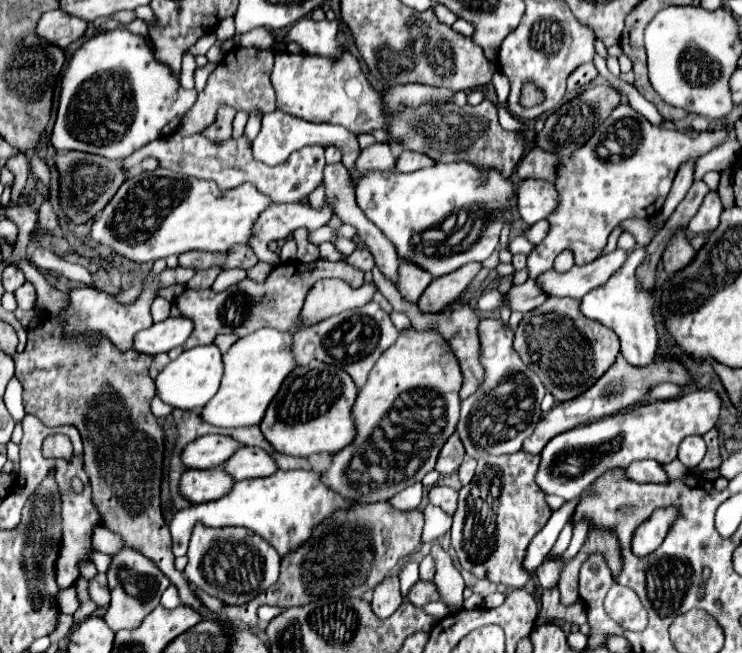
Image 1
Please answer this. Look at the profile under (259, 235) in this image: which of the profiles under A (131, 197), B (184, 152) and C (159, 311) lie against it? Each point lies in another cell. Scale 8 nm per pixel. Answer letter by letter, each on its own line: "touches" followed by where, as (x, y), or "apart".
A: touches (255, 222)
B: touches (290, 203)
C: apart

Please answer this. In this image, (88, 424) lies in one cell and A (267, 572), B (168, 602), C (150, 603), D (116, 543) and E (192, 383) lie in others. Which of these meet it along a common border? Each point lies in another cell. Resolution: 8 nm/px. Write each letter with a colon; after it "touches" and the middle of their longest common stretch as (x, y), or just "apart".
A: touches (187, 579)
B: touches (177, 592)
C: touches (151, 561)
D: touches (113, 532)
E: touches (154, 387)

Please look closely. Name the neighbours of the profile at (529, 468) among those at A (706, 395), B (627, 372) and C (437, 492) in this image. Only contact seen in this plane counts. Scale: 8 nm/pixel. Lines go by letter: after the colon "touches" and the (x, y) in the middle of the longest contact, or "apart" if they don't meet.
A: touches (534, 477)
B: touches (529, 453)
C: touches (456, 503)

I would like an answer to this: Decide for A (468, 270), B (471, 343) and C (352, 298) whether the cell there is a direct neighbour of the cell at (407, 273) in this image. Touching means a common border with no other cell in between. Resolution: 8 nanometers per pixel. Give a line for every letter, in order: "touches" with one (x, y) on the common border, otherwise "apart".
A: touches (424, 291)
B: touches (401, 296)
C: apart

